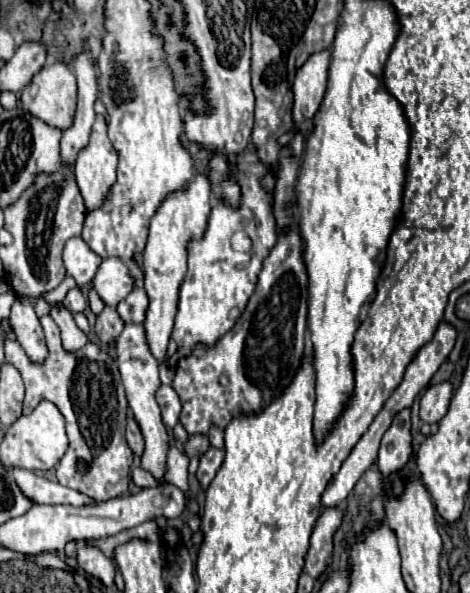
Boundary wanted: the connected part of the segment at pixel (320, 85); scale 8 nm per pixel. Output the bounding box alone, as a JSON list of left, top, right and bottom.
[293,49,331,125]

